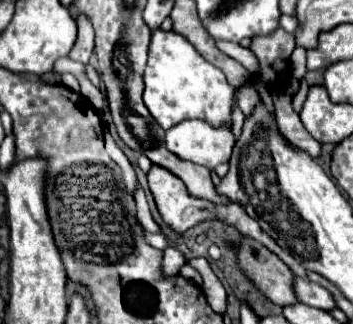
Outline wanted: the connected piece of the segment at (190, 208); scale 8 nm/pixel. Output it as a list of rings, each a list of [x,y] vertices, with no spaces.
[[[153,165],[151,171],[147,173],[147,181],[149,189],[151,189],[151,193],[153,193],[155,205],[157,205],[159,213],[161,213],[161,217],[163,217],[163,221],[165,221],[173,231],[185,233],[189,227],[197,225],[199,221],[205,221],[205,219],[219,219],[219,221],[225,221],[225,223],[233,225],[241,235],[253,237],[253,239],[257,239],[259,243],[263,243],[269,251],[273,251],[279,259],[283,259],[283,261],[291,267],[291,271],[295,271],[297,275],[303,275],[303,277],[305,277],[305,269],[303,269],[287,251],[283,251],[283,249],[259,227],[259,223],[255,223],[255,219],[251,219],[237,203],[231,203],[231,205],[215,205],[215,203],[209,203],[207,199],[193,197],[193,195],[187,191],[187,187],[183,185],[183,181],[181,181],[179,177],[171,175],[169,171],[163,171],[161,167],[155,167],[155,165]]]

